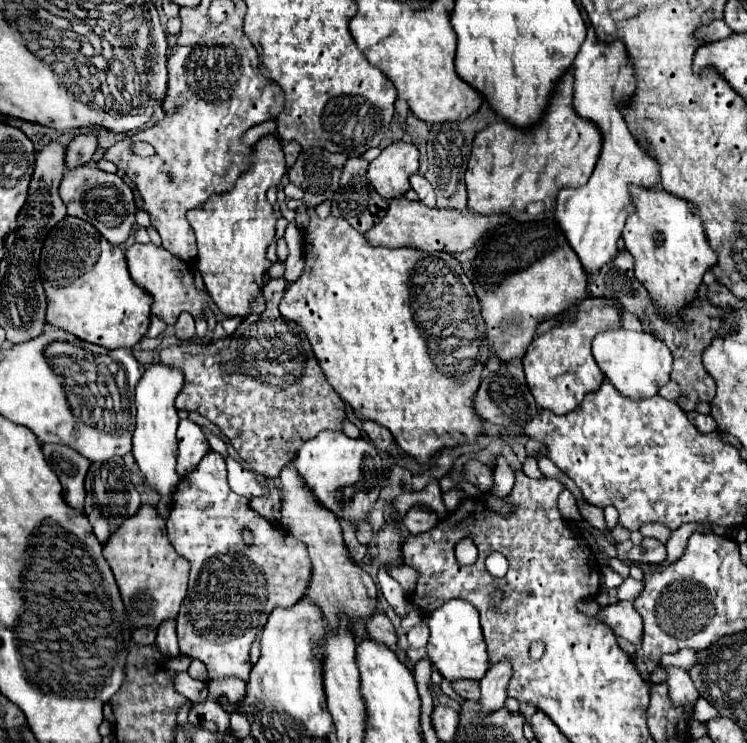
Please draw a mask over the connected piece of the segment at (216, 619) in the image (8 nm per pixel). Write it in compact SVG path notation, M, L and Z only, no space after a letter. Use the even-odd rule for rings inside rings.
M210 451L198 463L198 467L180 479L174 495L172 495L172 511L166 521L168 525L168 539L172 547L190 561L190 583L178 621L178 643L180 653L192 659L200 659L210 673L210 679L220 677L250 677L250 645L256 635L266 625L268 615L274 607L292 607L308 589L312 577L312 563L308 557L306 545L292 537L290 533L282 531L280 525L270 523L262 515L258 515L246 497L236 495L226 481L226 463L224 457ZM242 531L252 531L252 543L246 545L242 539Z

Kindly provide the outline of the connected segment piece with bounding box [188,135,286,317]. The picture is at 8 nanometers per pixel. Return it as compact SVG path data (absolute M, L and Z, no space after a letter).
M266 135L252 147L250 165L242 171L230 191L212 195L204 207L188 211L188 221L198 243L198 271L206 291L224 315L246 317L252 301L262 295L262 283L272 267L266 259L266 249L276 233L276 215L266 199L266 191L268 187L278 185L284 173L286 163L282 143L276 135Z

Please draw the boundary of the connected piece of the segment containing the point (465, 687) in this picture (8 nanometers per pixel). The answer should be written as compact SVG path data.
M454 681L452 687L462 699L472 699L472 701L480 699L480 683L478 681Z

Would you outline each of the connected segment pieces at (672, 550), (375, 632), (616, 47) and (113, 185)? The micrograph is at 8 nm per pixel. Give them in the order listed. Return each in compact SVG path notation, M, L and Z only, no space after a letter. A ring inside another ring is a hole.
M686 523L682 527L678 527L676 531L672 531L670 539L666 541L666 549L668 549L668 559L661 565L667 567L670 563L674 563L686 549L686 543L690 539L692 533L716 533L716 535L726 535L728 529L724 527L718 527L718 525L712 525L712 527L702 527L702 525L696 525L696 523Z
M376 611L376 615L372 615L372 619L368 621L368 633L372 639L376 639L378 643L386 645L388 649L396 651L396 631L394 631L394 625L390 623L390 619L386 615L380 615Z
M590 27L574 61L574 111L598 127L602 135L602 151L588 183L576 189L562 189L556 205L556 221L588 275L594 275L618 253L616 241L622 235L628 215L634 211L628 187L638 185L654 189L660 181L658 161L636 141L622 115L622 107L630 103L634 91L636 77L624 43L600 43Z
M88 165L80 167L78 171L68 171L60 183L60 197L68 207L68 215L80 217L94 225L112 245L122 245L136 225L136 205L132 189L118 175L110 175ZM92 191L94 195L88 195Z

